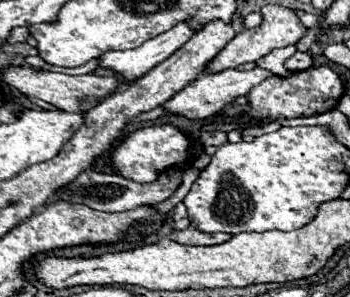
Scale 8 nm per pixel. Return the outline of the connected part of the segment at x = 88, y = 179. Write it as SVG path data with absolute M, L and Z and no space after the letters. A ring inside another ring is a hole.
M83 170L73 182L65 184L63 188L59 188L57 198L71 202L71 204L85 204L93 210L101 210L101 212L127 212L127 210L135 210L139 206L155 206L165 202L175 188L181 182L181 172L165 172L165 176L161 176L161 180L157 184L137 184L133 180L125 180L117 174L105 174L105 172L95 172L95 170Z

